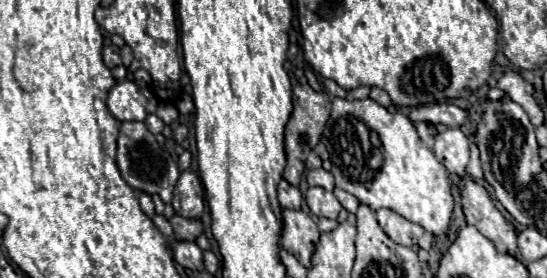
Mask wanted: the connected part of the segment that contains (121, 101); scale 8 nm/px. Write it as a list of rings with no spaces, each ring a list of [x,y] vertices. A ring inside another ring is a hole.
[[[132,79],[118,81],[108,95],[108,109],[118,121],[144,121],[152,113],[152,103],[140,93]]]

